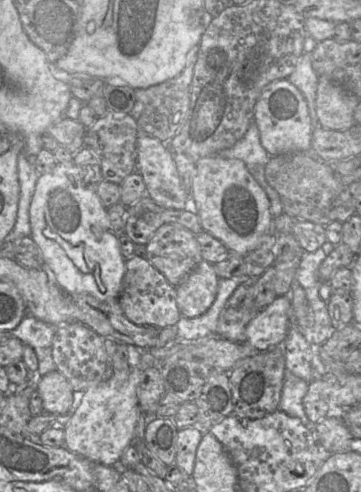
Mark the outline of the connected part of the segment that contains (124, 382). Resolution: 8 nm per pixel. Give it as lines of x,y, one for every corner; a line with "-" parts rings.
142,350
140,363
129,371
116,371
107,381
99,381
88,387
81,403
73,411
64,426
63,445
71,452
107,466
118,466
123,452
132,444
137,422
141,413
137,387
141,373
148,367
156,366
156,358

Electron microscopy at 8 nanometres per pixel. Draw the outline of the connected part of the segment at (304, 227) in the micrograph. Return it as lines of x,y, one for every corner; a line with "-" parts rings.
282,213
273,219
274,233
292,234
307,252
314,252
327,243
325,226

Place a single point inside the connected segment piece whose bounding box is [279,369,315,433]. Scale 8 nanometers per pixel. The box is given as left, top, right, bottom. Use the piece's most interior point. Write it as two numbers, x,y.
294,389

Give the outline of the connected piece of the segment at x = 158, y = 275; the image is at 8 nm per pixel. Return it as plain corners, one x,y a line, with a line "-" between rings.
133,255
125,260
126,272
118,301
125,316
136,325
174,326
181,317
176,302
176,287
146,257

